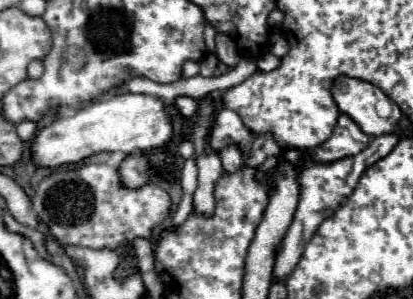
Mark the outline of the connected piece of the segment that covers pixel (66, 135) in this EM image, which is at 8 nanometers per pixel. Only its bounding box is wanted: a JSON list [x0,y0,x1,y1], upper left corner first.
[31,94,175,168]

